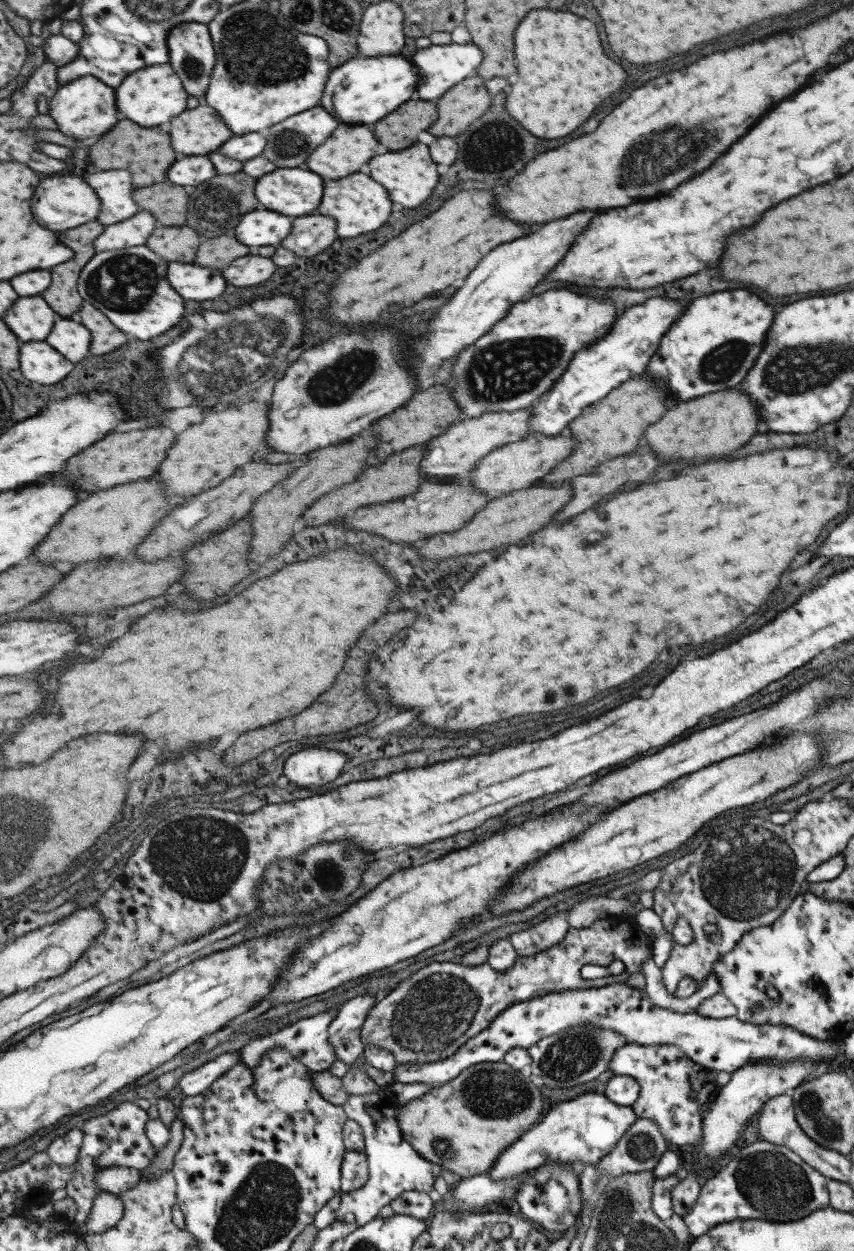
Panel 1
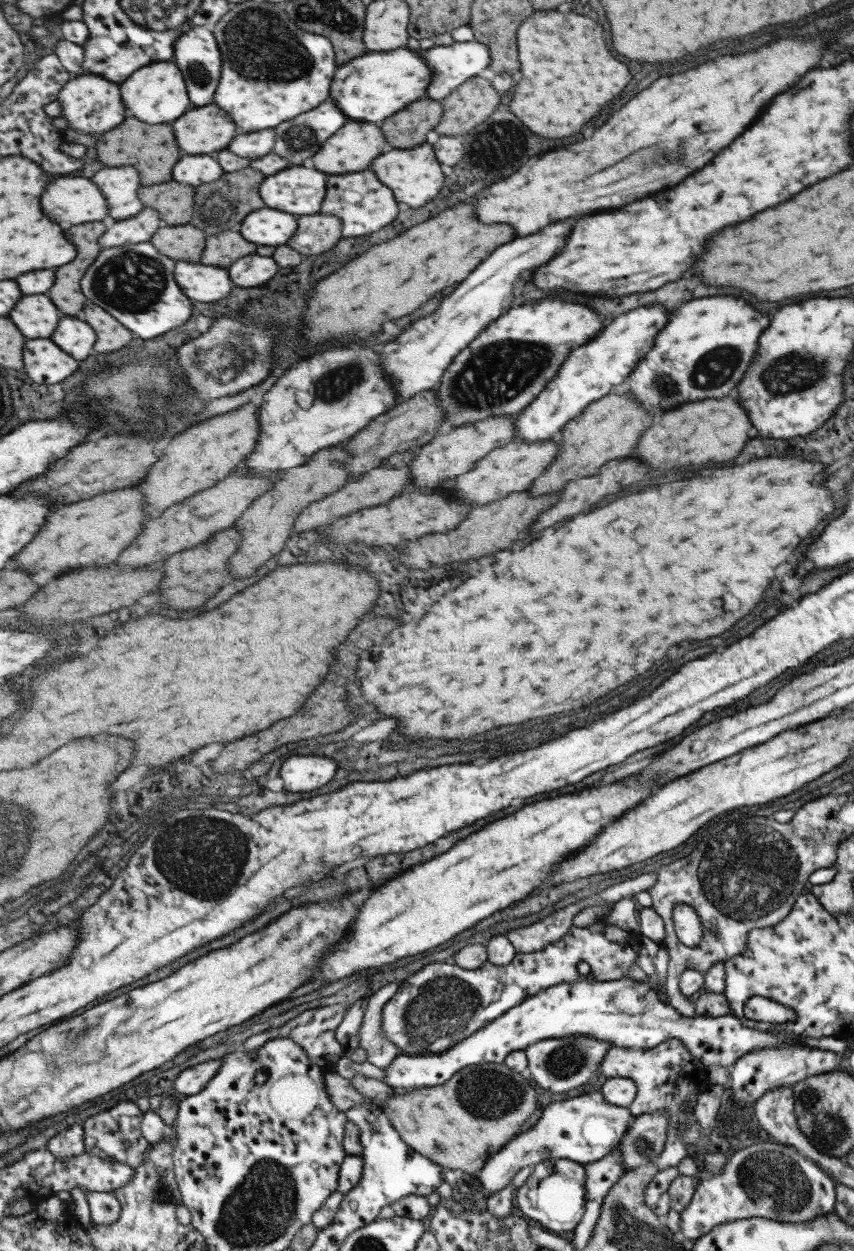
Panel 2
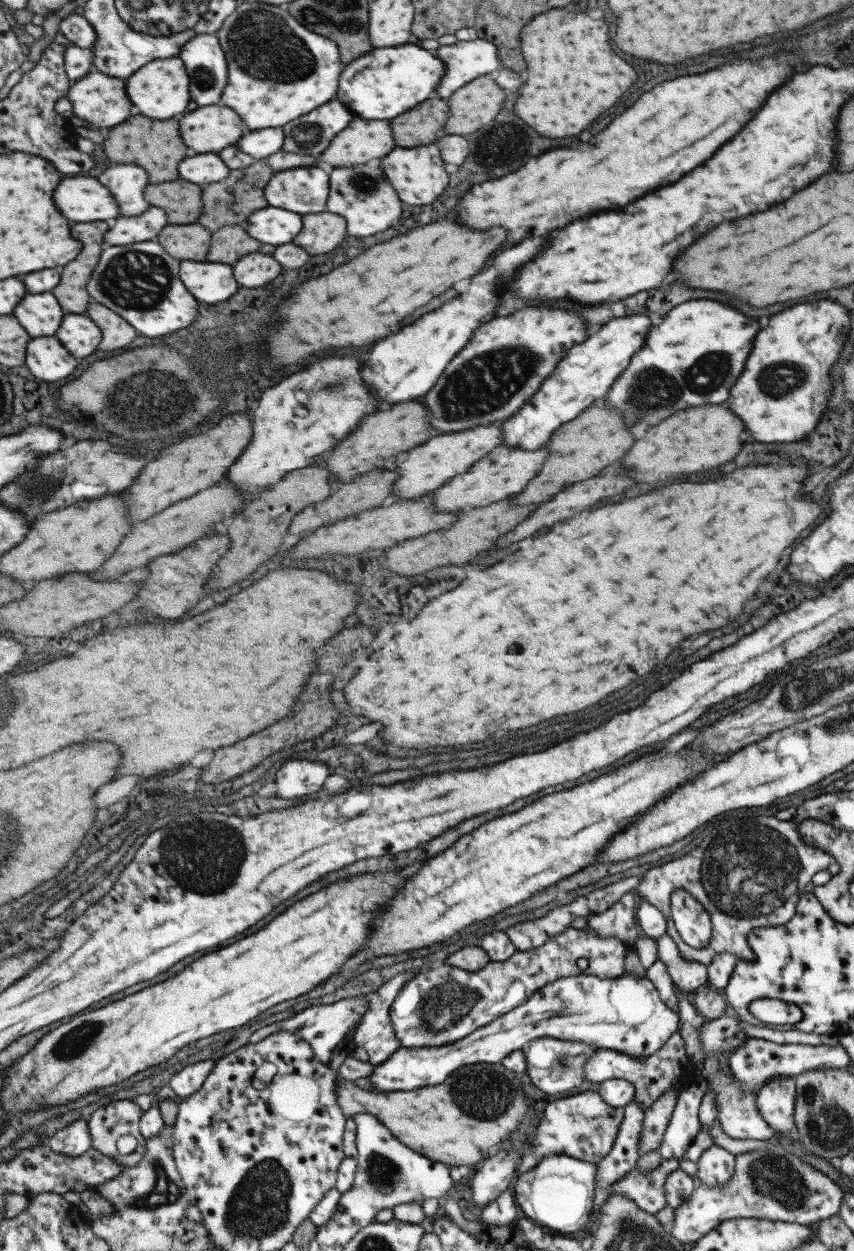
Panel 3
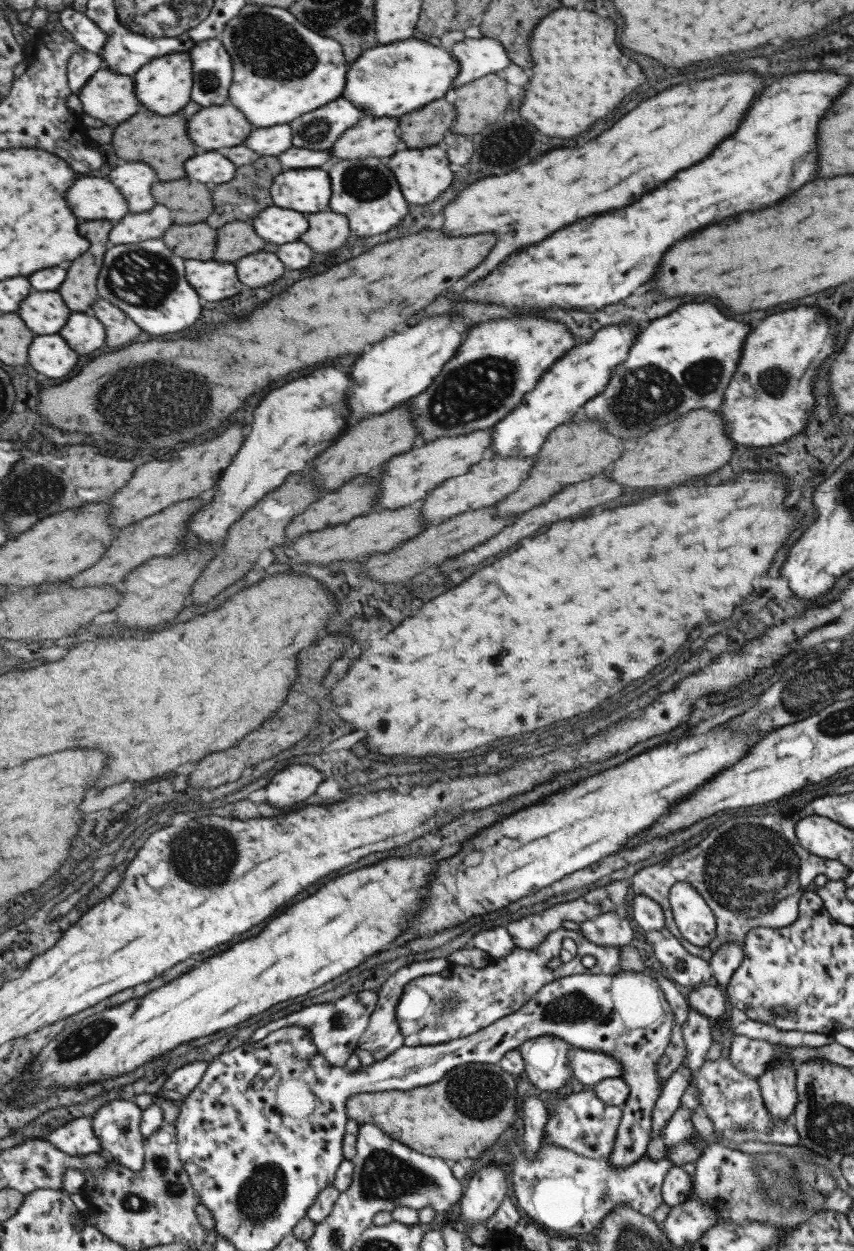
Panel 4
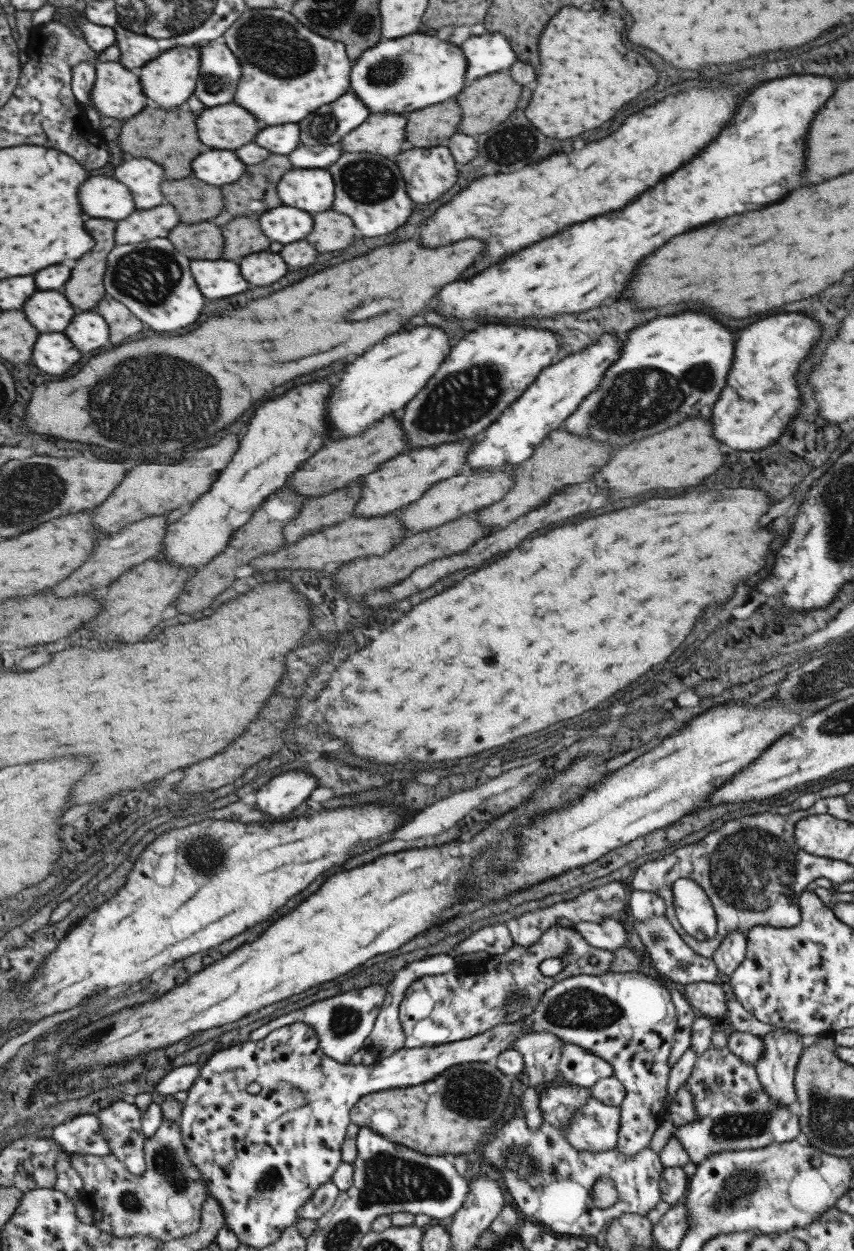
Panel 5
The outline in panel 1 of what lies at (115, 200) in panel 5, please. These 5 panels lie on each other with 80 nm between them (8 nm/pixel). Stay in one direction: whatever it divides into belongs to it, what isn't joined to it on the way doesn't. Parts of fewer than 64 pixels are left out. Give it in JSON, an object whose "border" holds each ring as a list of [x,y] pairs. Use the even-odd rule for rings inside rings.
{"border":[[[57,176],[47,178],[37,188],[37,194],[33,196],[33,214],[37,220],[41,220],[41,226],[47,224],[51,230],[69,230],[77,228],[85,222],[95,221],[97,214],[101,212],[101,199],[94,188],[91,188],[83,178],[77,176]]]}

